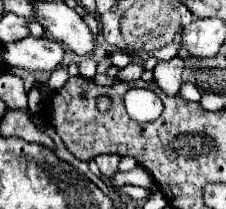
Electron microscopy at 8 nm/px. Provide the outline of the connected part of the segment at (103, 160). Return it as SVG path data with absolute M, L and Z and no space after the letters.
M97 155L95 163L99 165L101 173L107 177L113 177L117 173L117 165L119 165L121 157L119 155Z

